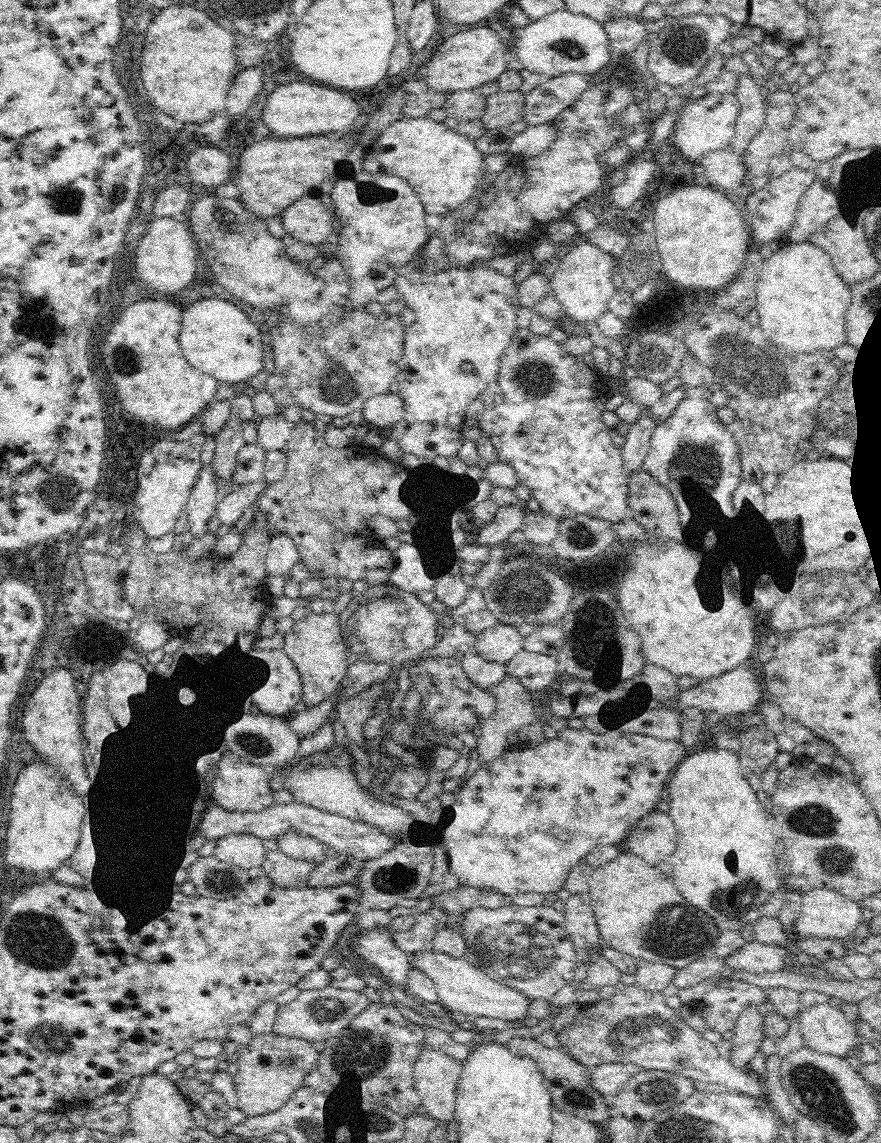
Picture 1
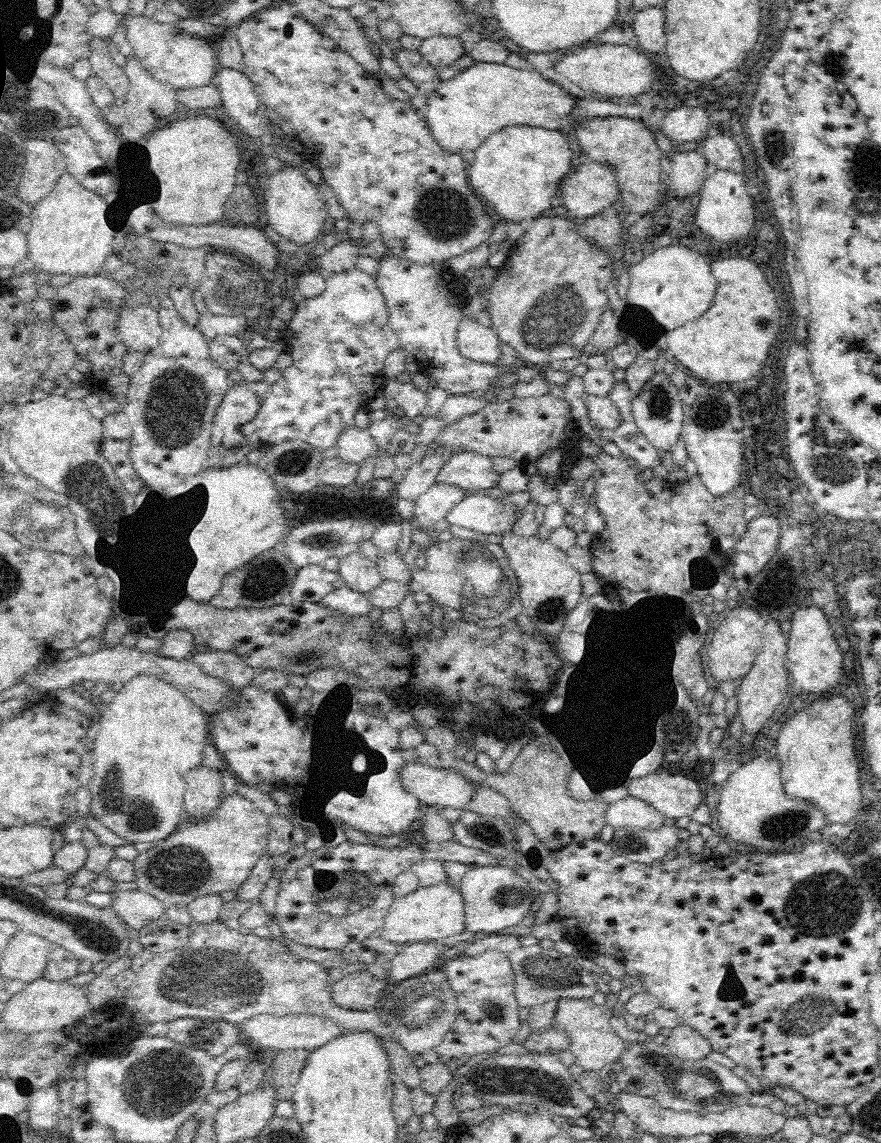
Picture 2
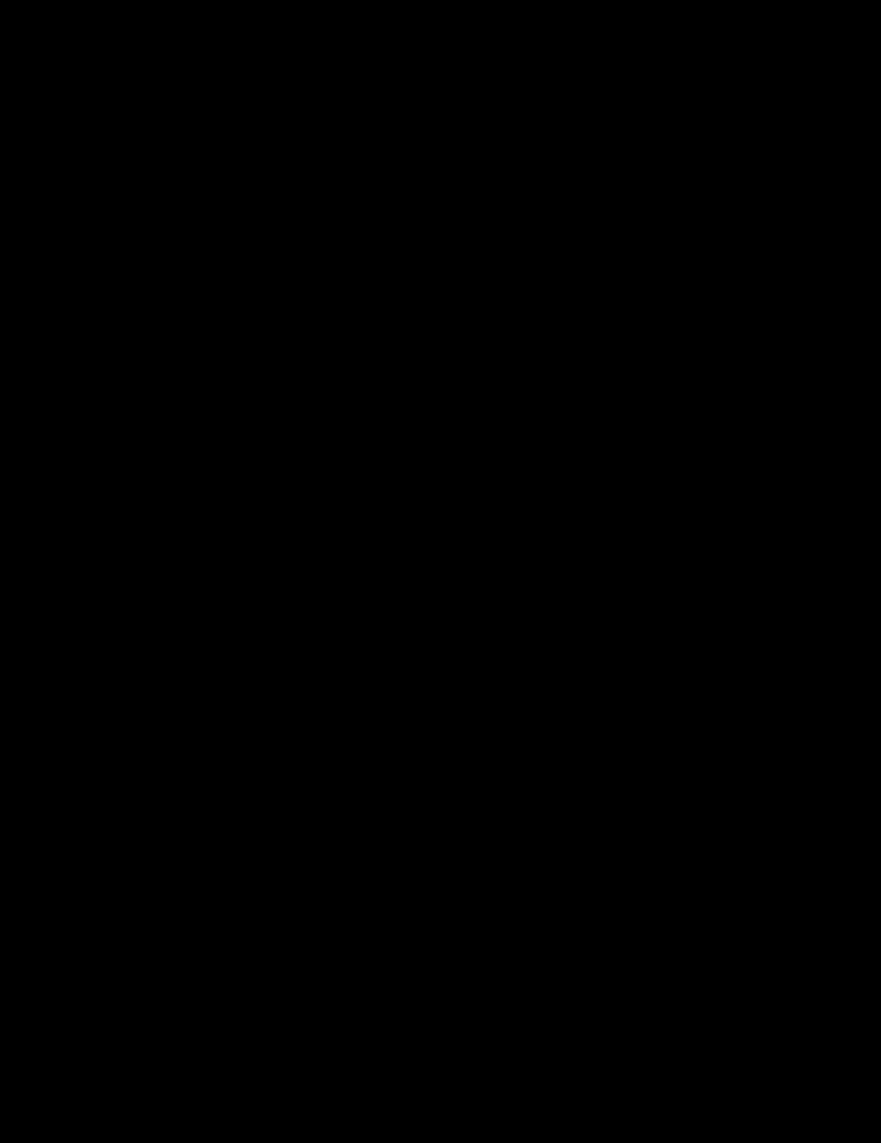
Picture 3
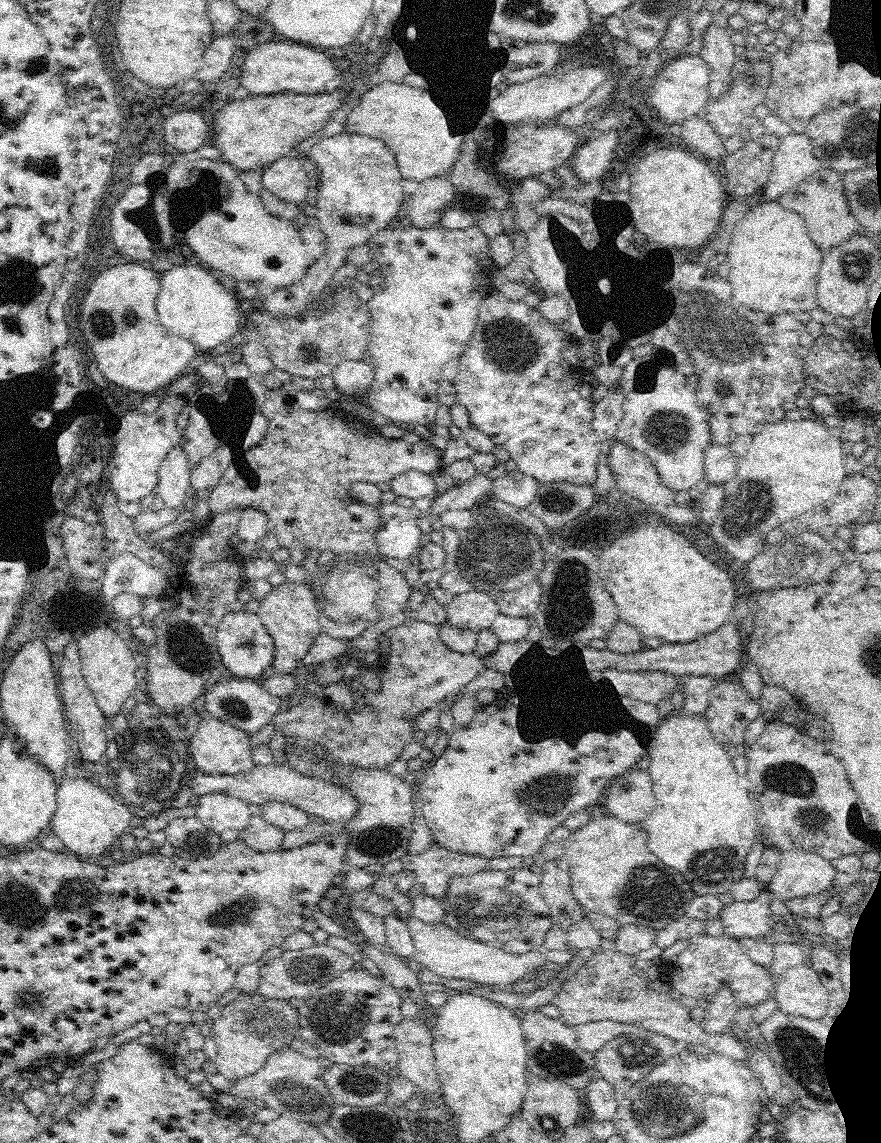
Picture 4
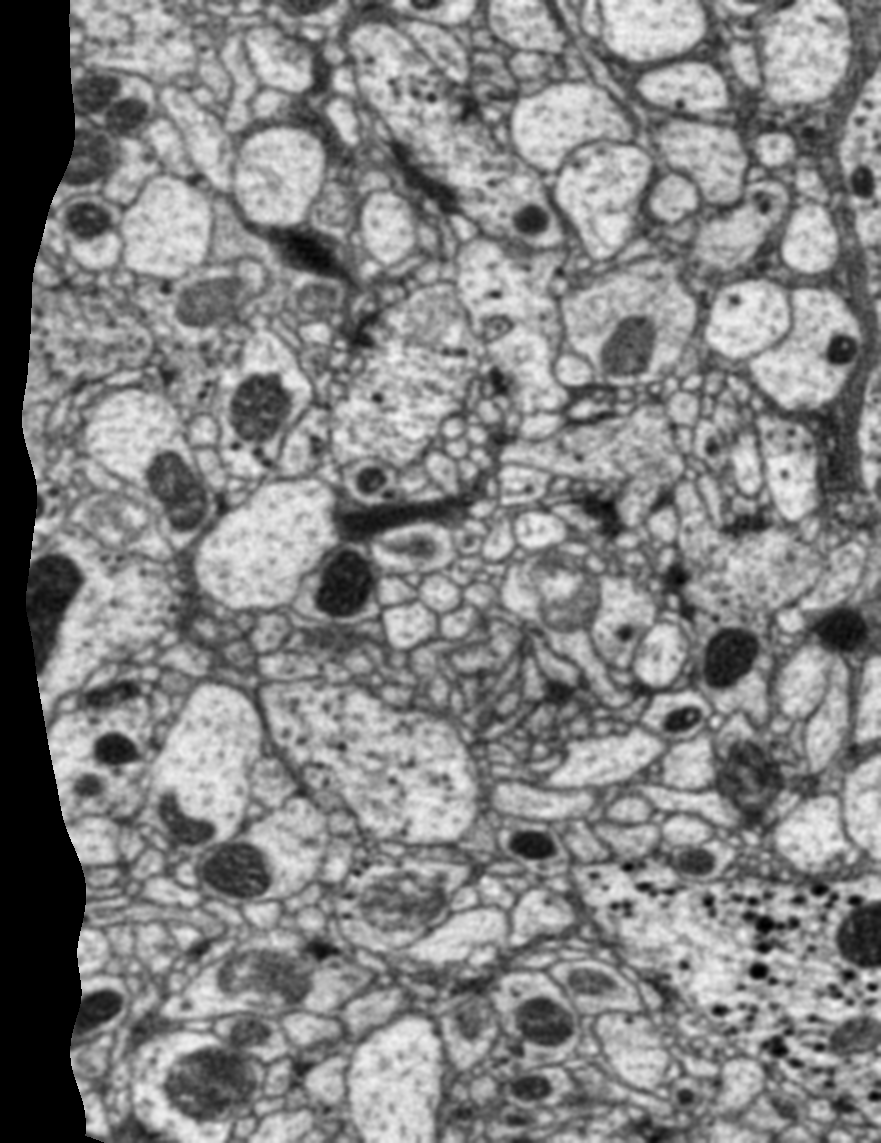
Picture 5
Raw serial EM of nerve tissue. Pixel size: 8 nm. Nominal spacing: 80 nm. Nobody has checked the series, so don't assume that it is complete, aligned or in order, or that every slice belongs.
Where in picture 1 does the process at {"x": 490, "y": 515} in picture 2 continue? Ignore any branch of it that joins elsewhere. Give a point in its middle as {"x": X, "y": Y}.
{"x": 415, "y": 568}

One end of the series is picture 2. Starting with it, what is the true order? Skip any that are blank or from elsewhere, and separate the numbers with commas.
2, 5, 1, 4

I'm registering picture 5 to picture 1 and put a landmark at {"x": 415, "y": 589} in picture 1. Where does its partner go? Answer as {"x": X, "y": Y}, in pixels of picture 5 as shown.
{"x": 530, "y": 553}

